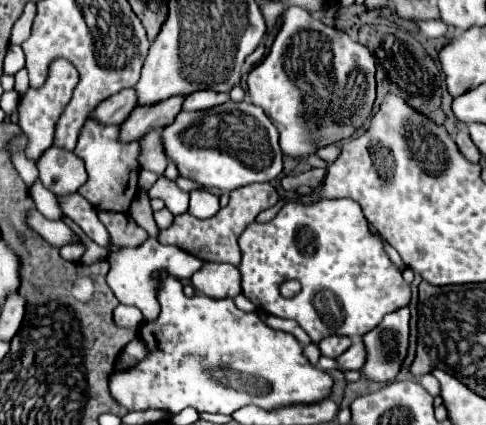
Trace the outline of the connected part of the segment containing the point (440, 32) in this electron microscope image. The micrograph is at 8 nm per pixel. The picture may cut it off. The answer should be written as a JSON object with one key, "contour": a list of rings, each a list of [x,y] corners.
{"contour":[[[418,20],[414,24],[428,38],[442,38],[446,34],[446,24],[442,20]]]}

